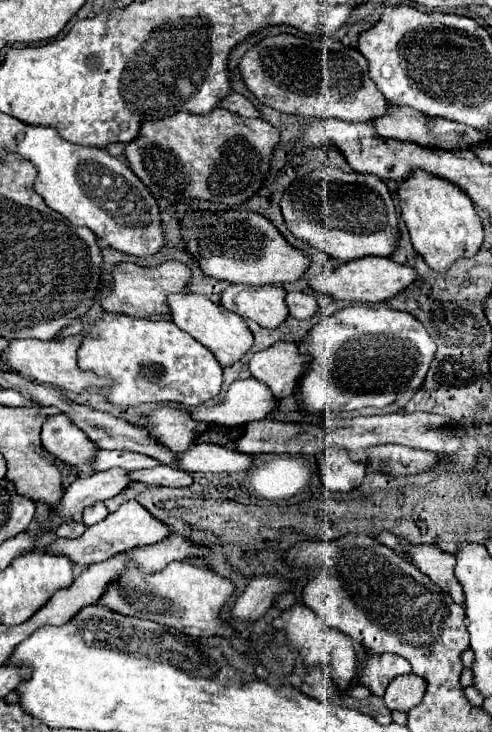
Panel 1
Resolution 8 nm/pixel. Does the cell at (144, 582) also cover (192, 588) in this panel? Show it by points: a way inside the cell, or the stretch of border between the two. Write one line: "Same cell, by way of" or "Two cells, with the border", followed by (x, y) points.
Same cell, by way of (166, 586)

